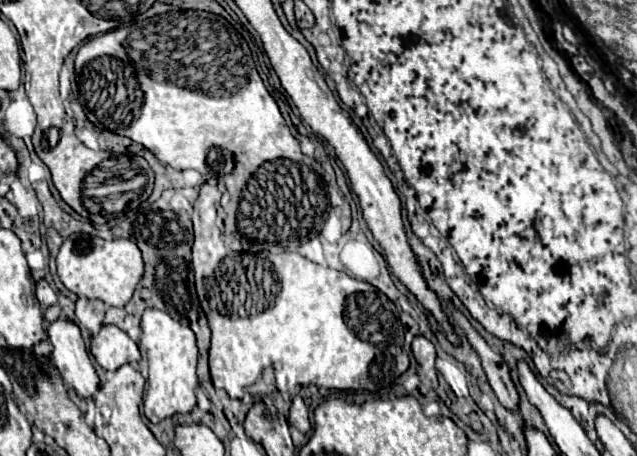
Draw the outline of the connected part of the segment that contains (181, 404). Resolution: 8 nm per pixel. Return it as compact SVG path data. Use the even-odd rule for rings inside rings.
M145 310L141 318L141 344L149 358L149 390L145 394L145 416L157 424L173 414L189 414L195 408L195 388L197 388L197 344L195 334L188 320L173 320L161 310Z

